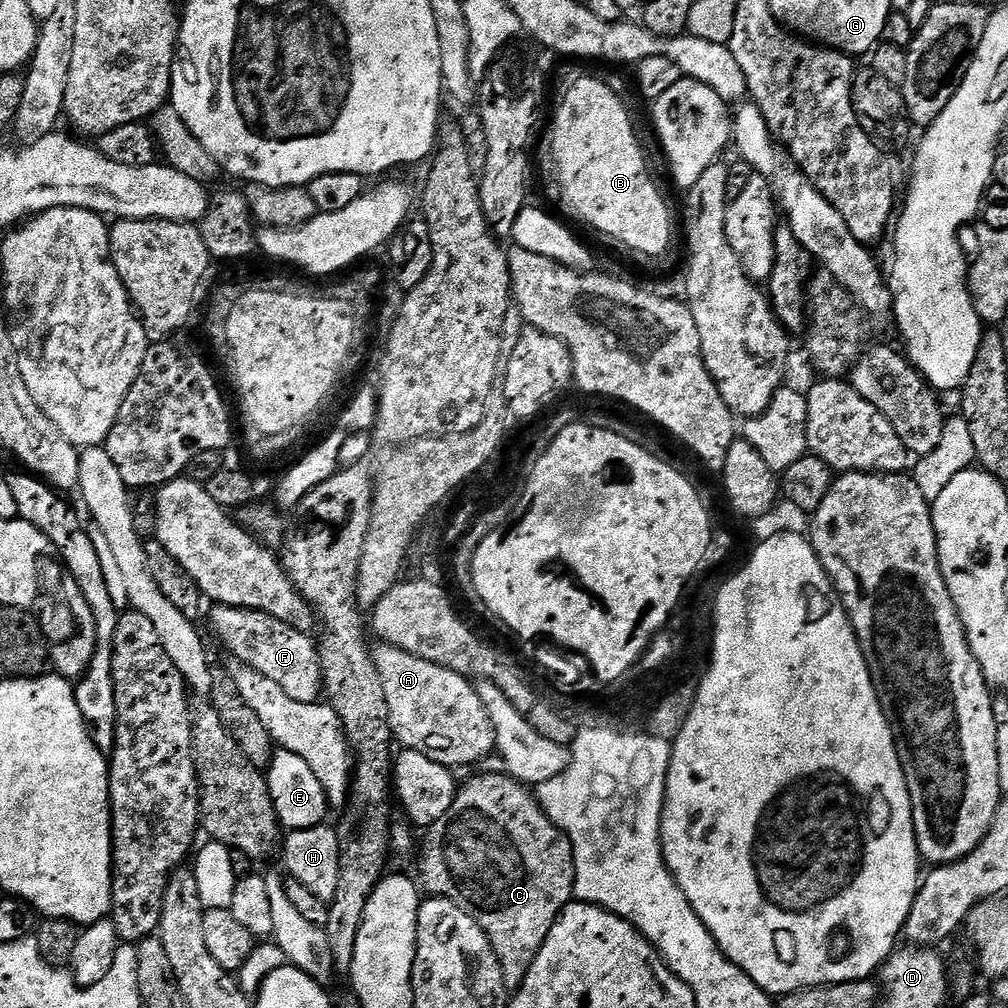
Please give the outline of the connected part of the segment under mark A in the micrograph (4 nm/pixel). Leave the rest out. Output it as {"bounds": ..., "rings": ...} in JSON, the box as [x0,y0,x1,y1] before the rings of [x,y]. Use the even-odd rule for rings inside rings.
{"bounds":[372,642,496,770],"rings":[[[380,642],[372,648],[374,666],[378,670],[378,678],[382,678],[382,690],[386,690],[386,706],[388,707],[388,725],[397,745],[407,751],[426,754],[434,762],[444,765],[449,770],[457,770],[463,764],[476,764],[488,755],[493,755],[496,746],[496,735],[490,722],[490,714],[486,706],[482,706],[473,681],[466,676],[459,676],[446,666],[438,666],[434,662],[426,662],[426,658],[418,658],[406,650],[398,650],[394,646]]]}

